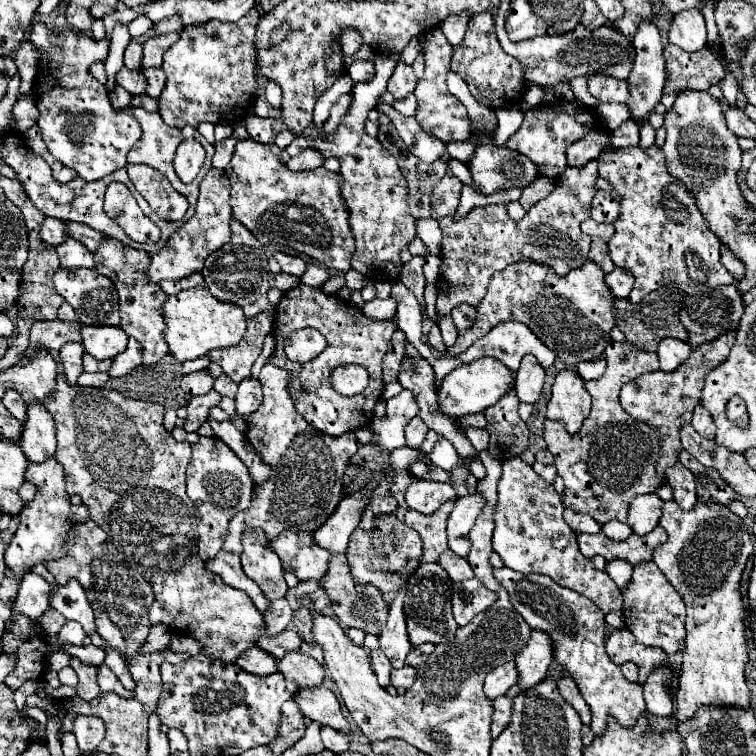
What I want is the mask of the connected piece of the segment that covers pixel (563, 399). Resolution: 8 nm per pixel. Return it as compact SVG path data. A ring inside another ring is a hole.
M573 369L559 371L547 403L547 419L565 423L569 433L577 433L591 409L591 395L583 387L583 379Z

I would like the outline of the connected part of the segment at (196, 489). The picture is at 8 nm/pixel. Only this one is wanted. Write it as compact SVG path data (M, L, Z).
M201 437L193 445L193 457L187 465L187 495L195 505L199 519L199 557L209 561L215 557L225 541L229 519L249 507L253 493L253 479L245 463L217 437Z

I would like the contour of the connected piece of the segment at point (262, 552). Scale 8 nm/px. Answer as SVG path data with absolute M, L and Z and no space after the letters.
M247 529L241 537L243 543L243 567L263 593L275 601L285 595L287 583L283 579L279 555L269 547L269 539L263 529Z

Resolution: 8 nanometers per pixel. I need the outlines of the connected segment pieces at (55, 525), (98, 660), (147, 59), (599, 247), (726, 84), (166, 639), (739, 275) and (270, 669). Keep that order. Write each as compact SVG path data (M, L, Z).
M43 461L43 463L29 463L27 467L27 481L39 485L39 491L33 501L29 501L23 511L19 513L19 527L13 535L11 545L5 551L5 563L7 567L17 575L23 577L25 573L31 573L31 565L55 561L59 557L65 557L67 553L67 537L75 531L75 523L71 519L65 519L65 511L71 509L71 499L65 491L65 479L63 479L63 467L55 461Z
M63 645L63 651L67 651L73 657L79 657L85 665L93 665L93 667L103 665L103 659L105 659L105 649L103 647L95 647L95 645L89 645L89 647Z
M149 39L147 47L145 47L145 57L143 57L143 69L147 67L161 67L161 53L163 49L155 49L157 39Z
M593 239L591 251L589 251L589 259L595 261L605 273L611 273L615 269L615 263L611 261L611 257L607 253L607 243L601 241L601 239Z
M727 73L727 77L719 83L719 87L721 87L723 97L727 99L729 107L735 107L735 103L737 103L737 93L739 93L739 87L737 87L735 77L731 77L731 73Z
M166 625L151 626L145 645L141 648L141 653L152 653L166 648L171 639L170 628Z
M721 246L721 263L725 265L725 269L737 279L737 281L743 281L743 277L745 277L745 263L739 259L739 257L735 257L726 246Z
M255 645L255 647L247 649L245 653L241 653L235 663L253 675L271 675L271 673L277 673L279 661L275 657L271 657L269 653L259 651Z

